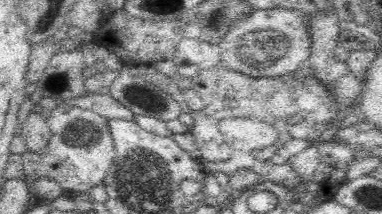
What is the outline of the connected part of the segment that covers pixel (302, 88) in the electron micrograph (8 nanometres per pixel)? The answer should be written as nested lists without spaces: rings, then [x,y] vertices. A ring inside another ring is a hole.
[[[221,64],[200,70],[191,81],[197,104],[190,112],[193,128],[189,132],[195,137],[195,150],[200,152],[200,158],[210,162],[225,162],[232,156],[233,150],[218,130],[218,123],[225,118],[256,119],[273,126],[279,134],[277,142],[253,152],[255,159],[268,161],[289,140],[302,139],[312,143],[326,131],[327,121],[339,114],[329,89],[315,76],[304,81],[293,79],[289,74],[280,77],[243,76]]]

